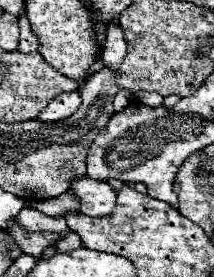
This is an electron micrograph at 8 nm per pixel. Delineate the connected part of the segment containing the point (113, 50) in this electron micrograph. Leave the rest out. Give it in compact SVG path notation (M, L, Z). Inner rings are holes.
M111 20L111 24L113 26L107 28L107 42L105 42L101 60L111 68L119 68L119 64L127 52L127 42L123 38L123 30L119 28L119 22Z

